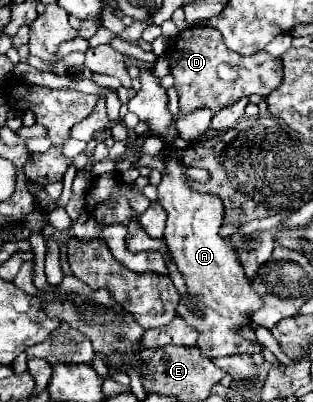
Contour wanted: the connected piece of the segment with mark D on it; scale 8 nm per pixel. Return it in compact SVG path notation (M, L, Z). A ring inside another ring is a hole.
M192 26L180 32L168 44L170 72L174 76L174 88L180 96L180 110L192 112L200 106L218 112L226 104L240 100L242 96L268 96L282 84L282 60L272 58L268 52L256 52L252 56L240 56L226 48L220 32L214 28Z

